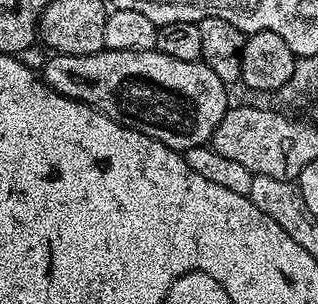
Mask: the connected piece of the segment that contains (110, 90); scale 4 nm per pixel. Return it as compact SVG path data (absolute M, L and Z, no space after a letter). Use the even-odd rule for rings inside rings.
M105 50L85 56L52 54L49 57L44 64L42 79L59 96L89 104L91 108L106 114L114 122L160 140L167 148L173 148L181 154L188 148L208 144L214 130L218 130L218 122L222 122L230 107L229 89L222 82L222 78L218 78L218 74L214 74L214 70L210 70L210 66L206 66L200 60L182 62L178 58L170 58L155 50Z

